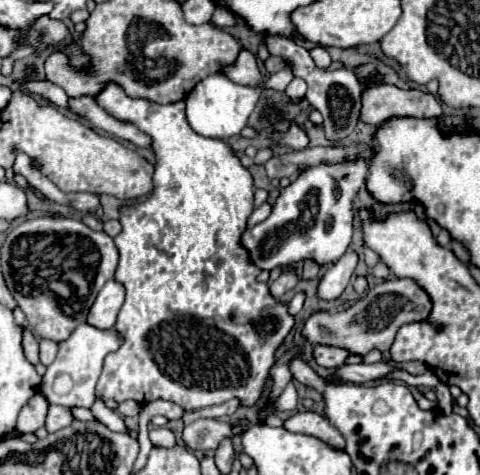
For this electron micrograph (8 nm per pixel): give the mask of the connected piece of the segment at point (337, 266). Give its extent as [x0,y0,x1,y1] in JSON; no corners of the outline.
[319,249,357,299]

